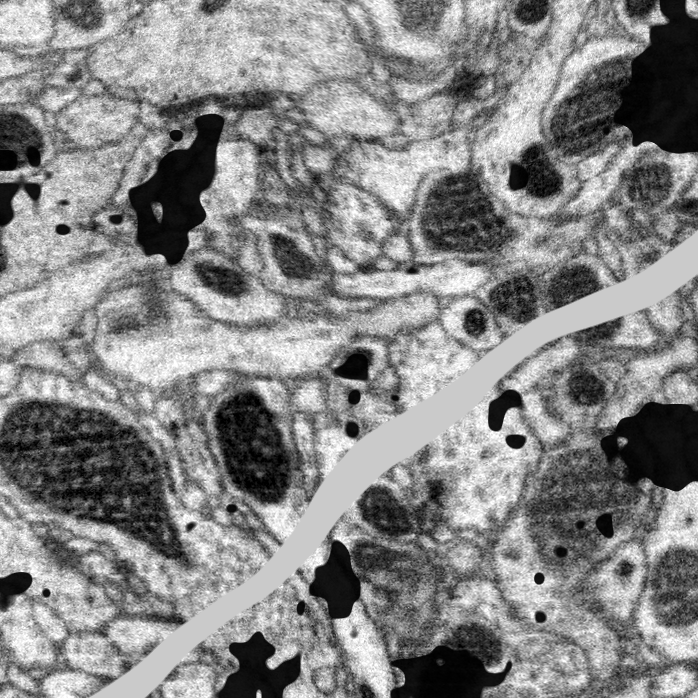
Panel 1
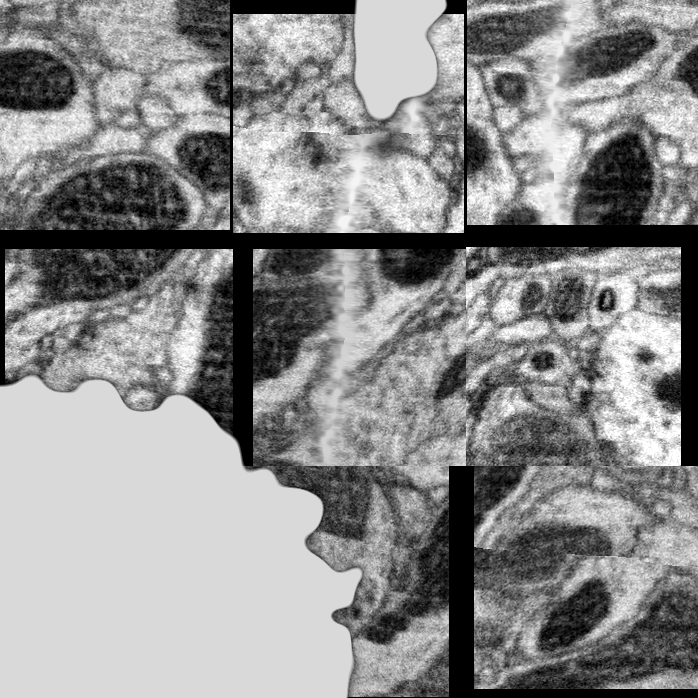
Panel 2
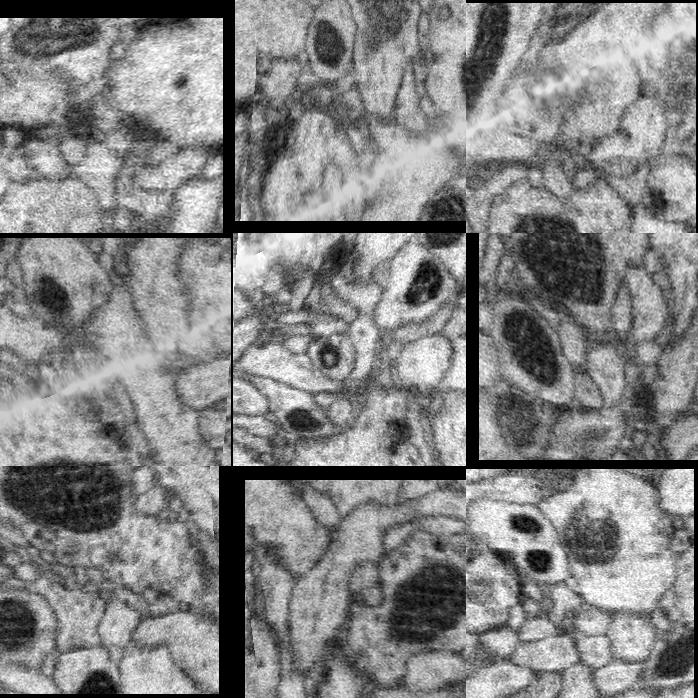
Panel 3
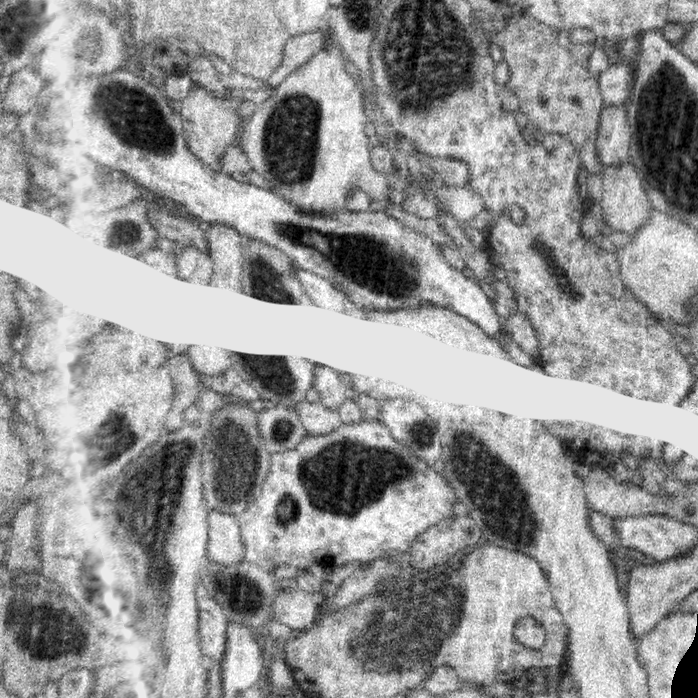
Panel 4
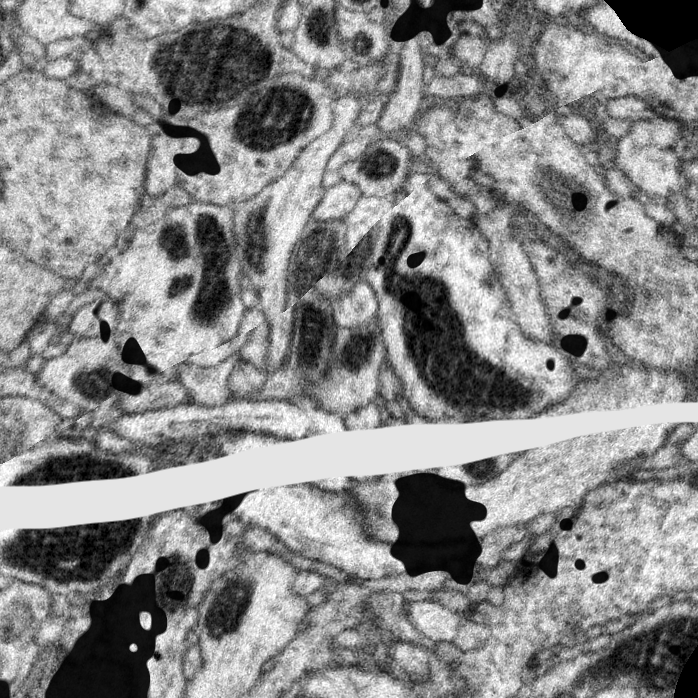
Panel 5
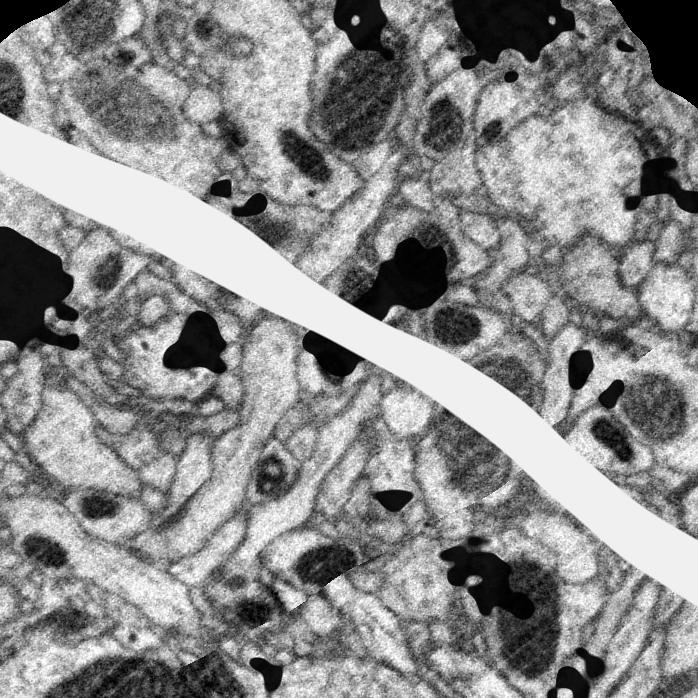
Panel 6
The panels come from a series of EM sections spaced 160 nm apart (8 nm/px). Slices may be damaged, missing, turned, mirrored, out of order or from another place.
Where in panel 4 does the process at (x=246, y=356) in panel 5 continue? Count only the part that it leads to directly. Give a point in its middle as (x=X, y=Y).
(x=187, y=390)

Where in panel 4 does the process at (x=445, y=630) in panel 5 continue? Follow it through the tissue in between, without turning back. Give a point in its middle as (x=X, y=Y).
(x=464, y=205)

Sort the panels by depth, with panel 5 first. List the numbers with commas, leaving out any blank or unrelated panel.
5, 4, 2, 1, 6, 3

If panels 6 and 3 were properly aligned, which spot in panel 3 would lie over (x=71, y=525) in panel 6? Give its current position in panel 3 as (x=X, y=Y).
(x=108, y=329)

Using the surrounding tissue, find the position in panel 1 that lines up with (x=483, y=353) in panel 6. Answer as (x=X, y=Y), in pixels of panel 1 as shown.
(x=594, y=425)

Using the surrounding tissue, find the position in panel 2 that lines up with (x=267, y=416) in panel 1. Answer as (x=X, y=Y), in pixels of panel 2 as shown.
(x=597, y=181)

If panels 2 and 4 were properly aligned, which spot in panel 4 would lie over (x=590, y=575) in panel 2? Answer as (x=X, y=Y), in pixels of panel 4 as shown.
(x=59, y=557)

